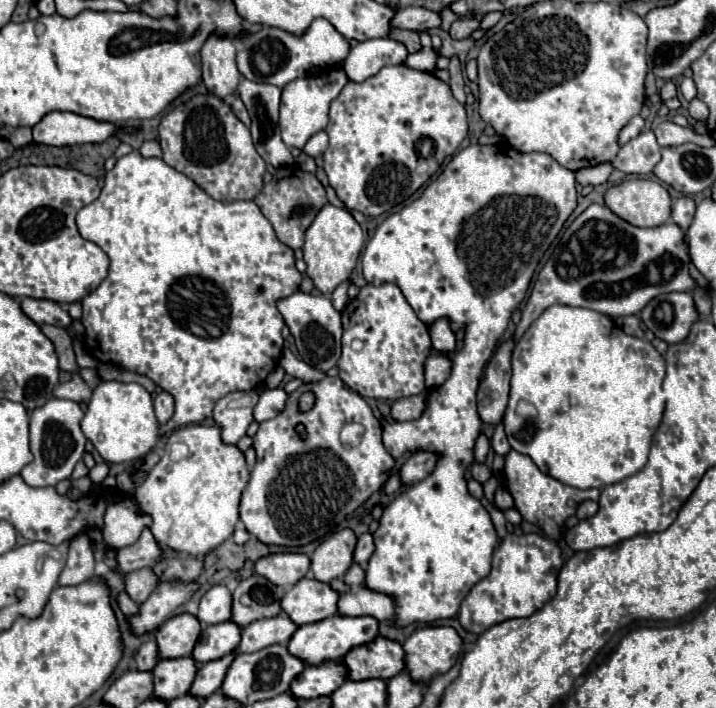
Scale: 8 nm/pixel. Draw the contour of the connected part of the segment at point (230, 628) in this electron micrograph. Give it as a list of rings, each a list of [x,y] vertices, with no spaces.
[[[233,621],[209,625],[203,629],[203,639],[199,641],[201,641],[201,663],[215,661],[237,649],[237,641],[241,641],[241,629],[239,625],[233,625]]]

